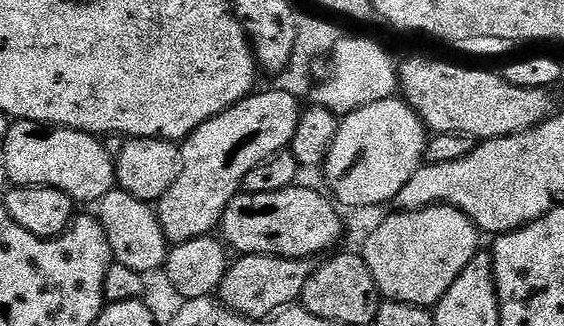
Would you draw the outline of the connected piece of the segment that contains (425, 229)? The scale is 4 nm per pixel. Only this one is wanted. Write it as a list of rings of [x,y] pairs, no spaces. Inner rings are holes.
[[[430,205],[426,209],[394,211],[391,217],[384,218],[383,221],[371,231],[370,238],[363,243],[362,249],[360,248],[360,256],[368,263],[368,271],[372,271],[372,279],[376,279],[378,292],[385,300],[403,301],[404,303],[412,303],[413,305],[433,307],[438,304],[440,299],[444,299],[448,287],[452,287],[452,283],[456,283],[460,271],[464,271],[464,267],[468,267],[468,263],[472,263],[472,259],[479,253],[480,245],[478,245],[478,237],[480,238],[480,230],[478,226],[471,221],[468,215],[464,215],[459,209],[453,209],[450,205]]]

